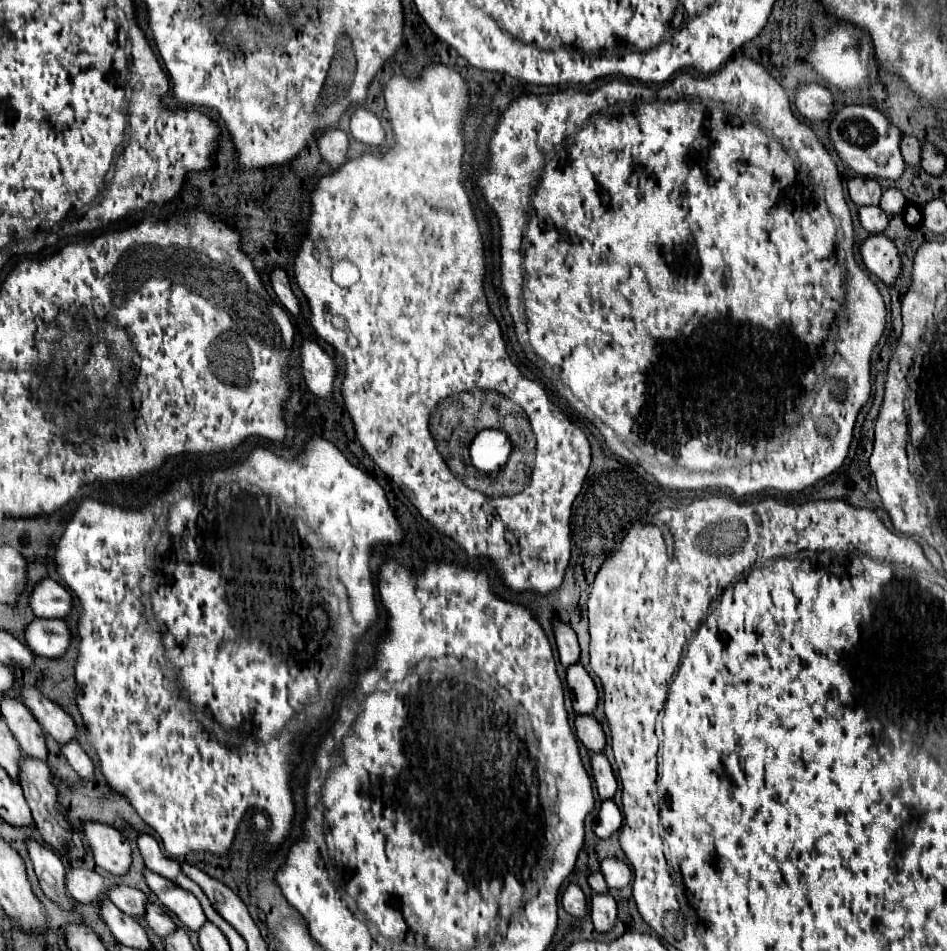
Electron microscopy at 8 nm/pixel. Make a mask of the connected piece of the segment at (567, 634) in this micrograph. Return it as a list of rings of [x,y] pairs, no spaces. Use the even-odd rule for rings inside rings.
[[[558,619],[552,621],[552,629],[554,629],[554,639],[556,639],[560,663],[564,667],[570,667],[580,657],[580,647],[578,647],[576,633],[568,625],[564,625],[562,621],[558,621]]]

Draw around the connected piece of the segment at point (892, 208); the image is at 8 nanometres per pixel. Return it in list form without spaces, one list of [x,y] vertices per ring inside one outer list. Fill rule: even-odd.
[[[886,189],[882,193],[882,199],[880,199],[880,209],[888,215],[896,215],[896,213],[904,213],[906,209],[906,201],[904,201],[904,195],[898,191],[898,189]]]

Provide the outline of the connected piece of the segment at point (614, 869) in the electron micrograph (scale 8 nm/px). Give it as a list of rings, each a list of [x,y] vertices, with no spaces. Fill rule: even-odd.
[[[604,859],[600,863],[600,871],[610,889],[622,889],[630,883],[630,869],[620,859]]]

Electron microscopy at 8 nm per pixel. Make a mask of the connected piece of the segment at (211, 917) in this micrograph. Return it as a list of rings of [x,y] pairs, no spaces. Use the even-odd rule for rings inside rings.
[[[140,833],[138,839],[136,839],[136,843],[138,843],[138,849],[140,849],[140,855],[142,855],[142,859],[144,859],[146,869],[150,869],[150,871],[154,871],[154,873],[170,879],[174,885],[180,885],[182,889],[188,889],[188,891],[200,901],[200,905],[202,905],[204,915],[206,915],[208,921],[224,921],[224,919],[212,909],[212,903],[208,901],[208,897],[204,897],[204,893],[200,891],[200,887],[198,887],[194,881],[190,881],[190,879],[180,871],[180,865],[178,865],[176,861],[168,859],[168,857],[162,853],[158,841],[156,841],[152,835]]]

